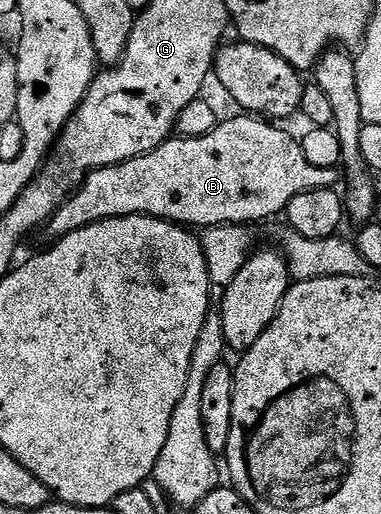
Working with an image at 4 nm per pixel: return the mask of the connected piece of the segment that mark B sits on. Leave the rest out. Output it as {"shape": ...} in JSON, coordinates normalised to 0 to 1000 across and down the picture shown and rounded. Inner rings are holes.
{"shape":[[[627,220],[619,232],[588,230],[572,243],[549,257],[538,267],[525,270],[486,270],[478,267],[451,267],[438,276],[425,278],[412,290],[402,290],[391,298],[365,302],[354,309],[341,309],[325,317],[307,321],[286,321],[283,325],[257,325],[252,333],[241,333],[194,372],[186,381],[171,387],[163,399],[134,416],[134,424],[118,436],[118,449],[136,457],[136,467],[152,469],[173,461],[181,453],[223,446],[247,434],[262,434],[278,426],[325,426],[341,418],[396,418],[404,426],[444,426],[454,434],[472,436],[493,446],[541,446],[546,442],[585,442],[596,434],[619,438],[672,438],[688,426],[701,426],[709,418],[740,420],[753,409],[759,391],[769,391],[769,383],[780,383],[803,372],[829,372],[832,368],[853,368],[856,364],[877,366],[882,327],[843,329],[832,321],[819,321],[801,307],[793,276],[782,268],[774,270],[753,255],[740,255],[740,245],[714,243],[698,230],[672,228],[656,220]]]}

